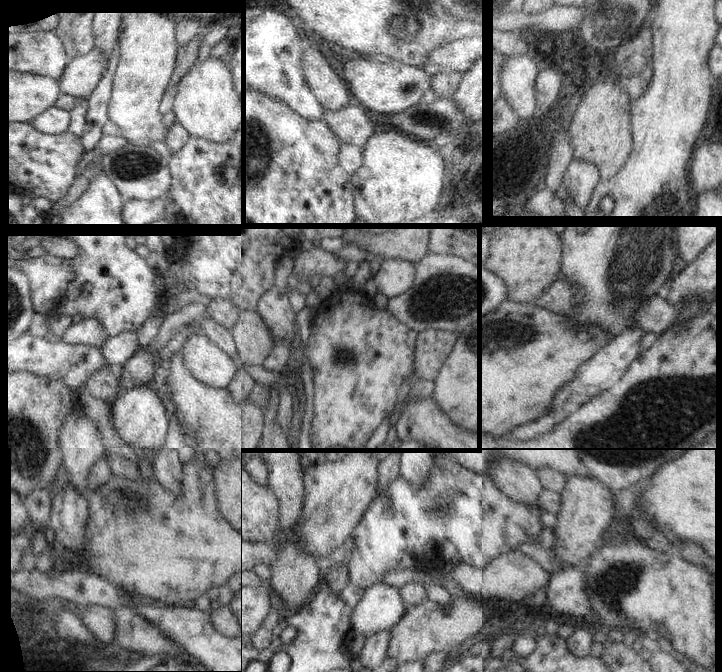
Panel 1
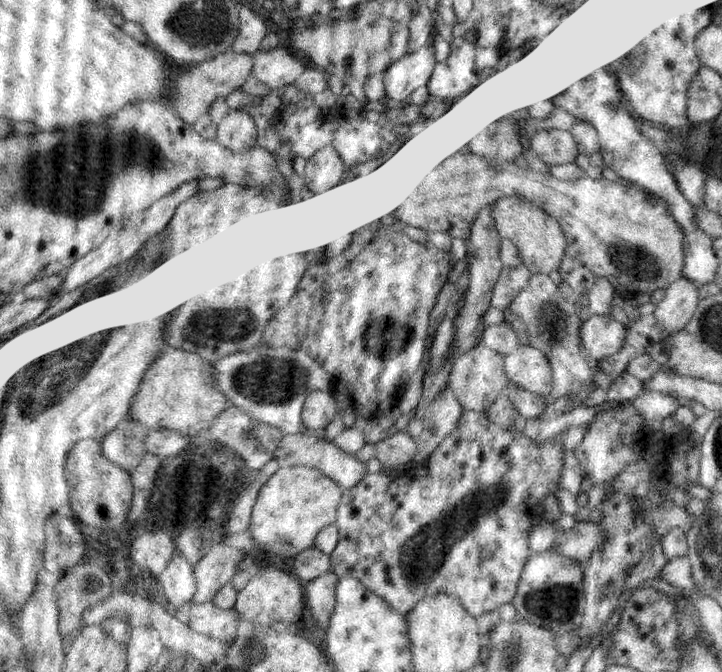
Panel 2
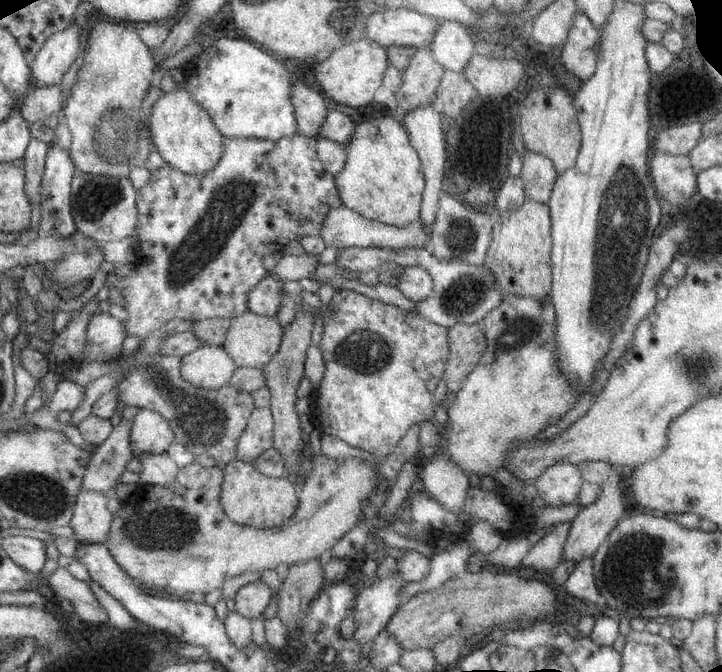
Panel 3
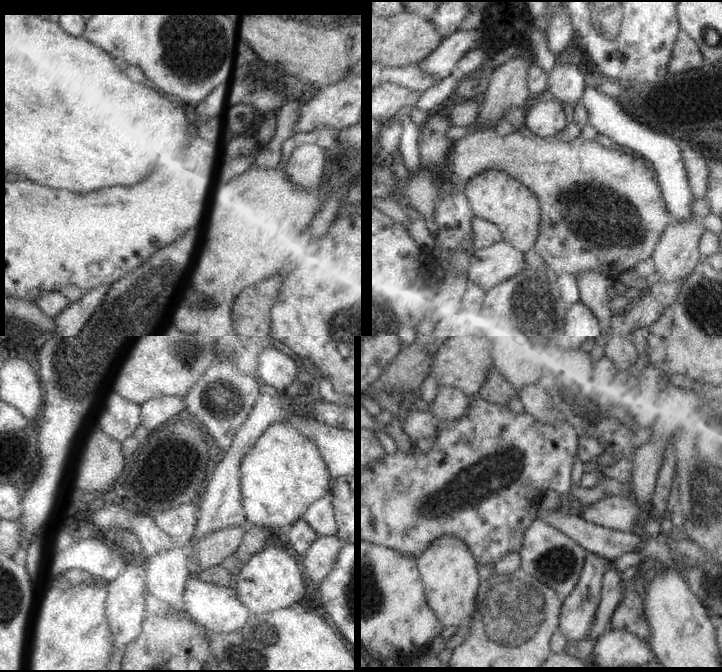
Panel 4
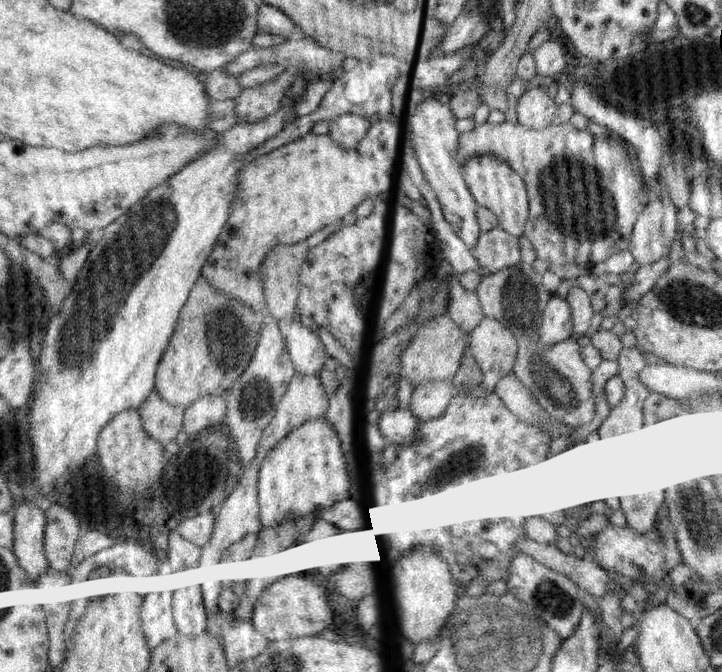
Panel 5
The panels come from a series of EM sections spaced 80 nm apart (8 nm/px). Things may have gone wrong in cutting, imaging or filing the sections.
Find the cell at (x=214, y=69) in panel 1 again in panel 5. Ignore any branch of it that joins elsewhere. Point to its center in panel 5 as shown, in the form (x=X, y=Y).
(x=421, y=593)

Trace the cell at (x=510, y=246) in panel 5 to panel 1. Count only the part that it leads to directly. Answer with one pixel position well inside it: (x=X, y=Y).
(x=251, y=418)

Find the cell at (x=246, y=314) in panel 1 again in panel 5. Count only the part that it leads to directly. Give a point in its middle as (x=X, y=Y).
(x=436, y=352)

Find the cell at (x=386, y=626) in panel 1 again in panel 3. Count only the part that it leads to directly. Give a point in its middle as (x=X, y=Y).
(x=375, y=607)

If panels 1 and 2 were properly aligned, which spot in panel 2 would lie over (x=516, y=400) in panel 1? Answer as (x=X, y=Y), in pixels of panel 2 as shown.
(x=205, y=215)

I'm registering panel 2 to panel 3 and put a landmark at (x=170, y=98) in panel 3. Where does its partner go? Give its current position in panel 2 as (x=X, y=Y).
(x=441, y=664)

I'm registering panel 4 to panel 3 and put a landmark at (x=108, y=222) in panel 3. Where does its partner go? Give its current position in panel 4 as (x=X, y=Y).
(x=551, y=542)

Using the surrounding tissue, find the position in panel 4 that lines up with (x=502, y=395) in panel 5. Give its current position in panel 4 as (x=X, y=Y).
(x=530, y=408)

